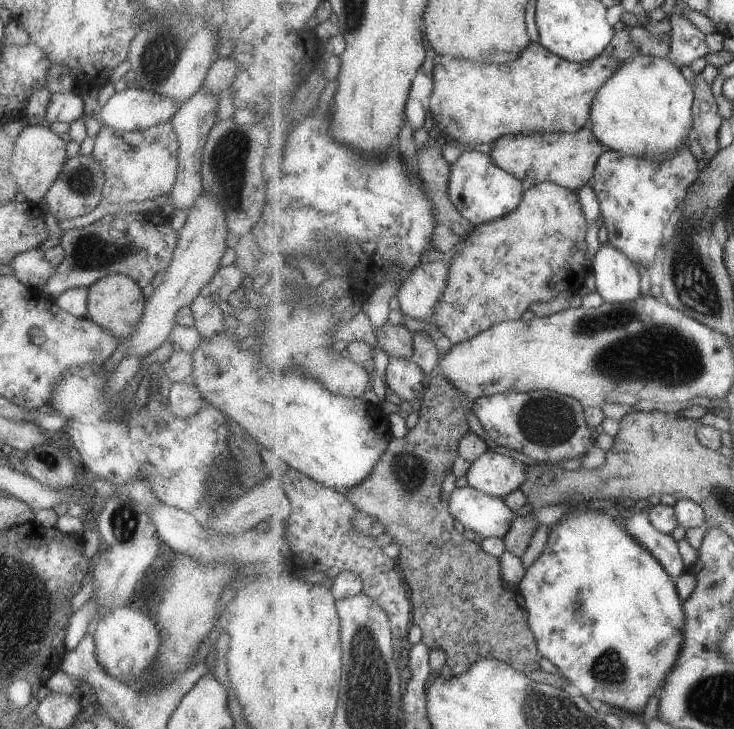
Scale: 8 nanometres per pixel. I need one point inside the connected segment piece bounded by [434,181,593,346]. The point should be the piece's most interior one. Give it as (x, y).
(538, 252)

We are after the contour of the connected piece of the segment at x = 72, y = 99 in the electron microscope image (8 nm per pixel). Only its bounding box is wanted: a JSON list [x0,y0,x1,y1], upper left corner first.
[46,91,84,124]

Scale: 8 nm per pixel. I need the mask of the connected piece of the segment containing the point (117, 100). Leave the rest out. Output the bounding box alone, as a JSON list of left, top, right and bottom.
[96,85,181,133]

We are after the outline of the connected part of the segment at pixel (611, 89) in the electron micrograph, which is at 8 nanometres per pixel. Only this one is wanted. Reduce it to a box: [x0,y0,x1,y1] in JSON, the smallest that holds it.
[591,52,695,161]

